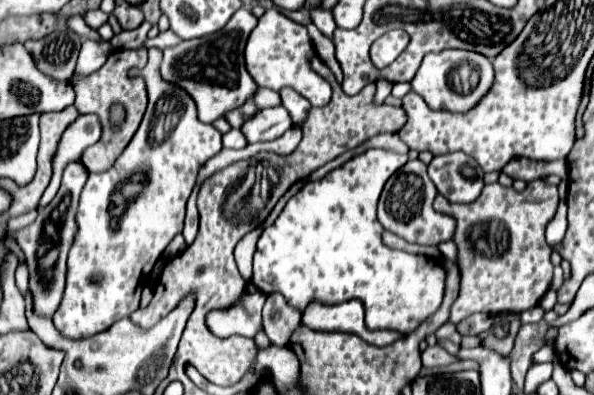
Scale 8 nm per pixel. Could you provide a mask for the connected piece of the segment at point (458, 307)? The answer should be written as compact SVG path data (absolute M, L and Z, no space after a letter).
M542 180L528 182L528 186L522 192L516 192L512 186L506 188L498 182L488 184L484 192L480 194L480 200L472 204L452 204L450 200L444 200L444 196L436 196L434 210L450 214L456 218L456 236L454 242L458 246L458 268L460 268L460 296L452 304L450 322L458 324L460 320L476 314L476 312L488 312L488 314L500 314L500 312L526 312L542 300L542 296L548 292L552 284L552 272L554 266L550 262L550 246L544 240L546 224L552 220L558 206L558 188L550 186Z

